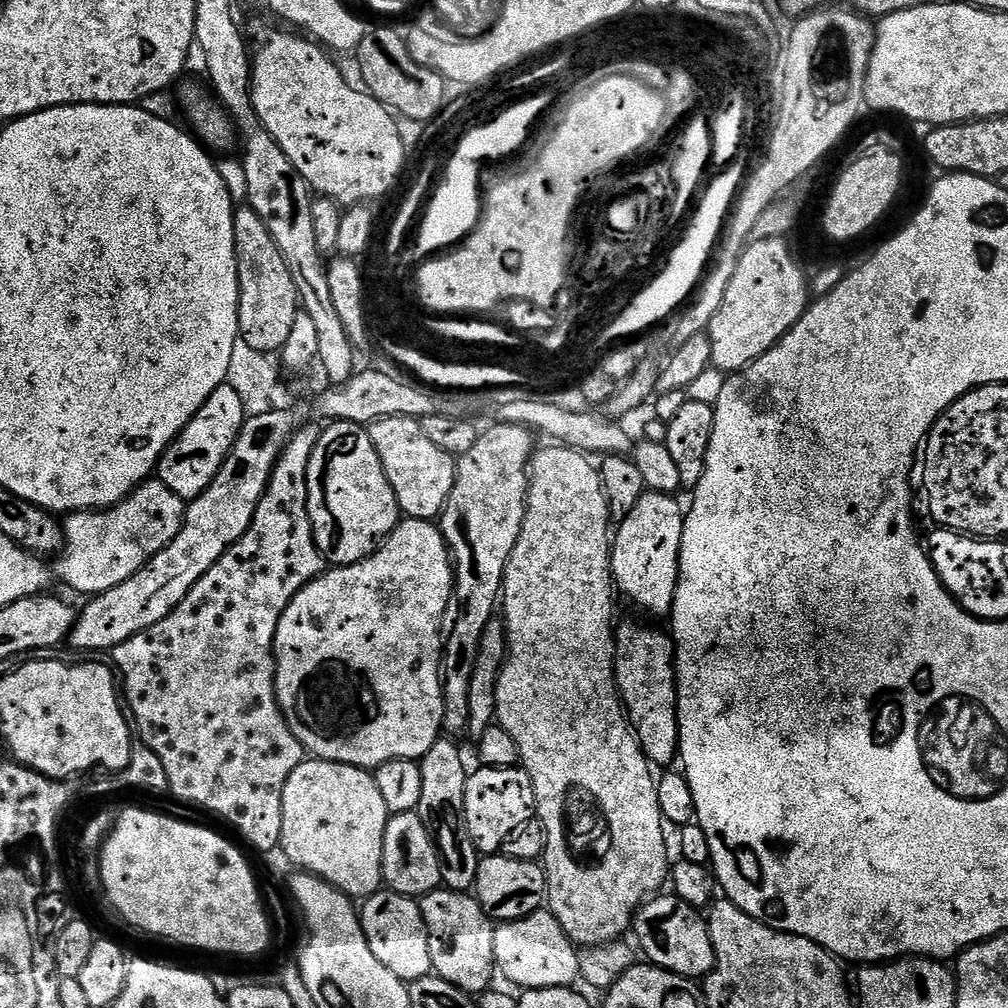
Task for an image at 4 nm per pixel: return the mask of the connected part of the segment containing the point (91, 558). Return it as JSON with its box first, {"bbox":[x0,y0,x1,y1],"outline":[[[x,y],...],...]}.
{"bbox":[54,478,186,598],"outline":[[[149,478],[113,508],[65,515],[62,520],[64,547],[54,560],[57,578],[81,592],[84,598],[98,596],[126,582],[154,554],[174,542],[184,524],[185,507],[186,501],[174,494],[170,486],[158,478]]]}

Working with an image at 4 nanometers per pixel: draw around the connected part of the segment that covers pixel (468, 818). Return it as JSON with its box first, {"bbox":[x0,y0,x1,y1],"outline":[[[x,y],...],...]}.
{"bbox":[464,766,536,854],"outline":[[[483,766],[477,767],[477,772],[473,771],[466,782],[466,806],[464,807],[464,825],[468,827],[470,838],[474,842],[477,853],[480,854],[496,854],[503,849],[506,838],[510,838],[510,833],[513,830],[518,830],[518,826],[522,826],[522,822],[533,819],[536,810],[536,799],[534,798],[534,786],[530,782],[528,773],[524,771],[523,767],[517,766],[514,768],[485,768]]]}

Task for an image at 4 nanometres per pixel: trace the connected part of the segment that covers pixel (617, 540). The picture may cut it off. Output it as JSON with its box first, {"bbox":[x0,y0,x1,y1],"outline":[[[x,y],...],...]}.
{"bbox":[612,490,685,617],"outline":[[[647,490],[638,498],[634,510],[619,521],[612,544],[612,579],[615,587],[644,612],[667,617],[672,610],[680,577],[680,547],[685,509],[675,495]]]}

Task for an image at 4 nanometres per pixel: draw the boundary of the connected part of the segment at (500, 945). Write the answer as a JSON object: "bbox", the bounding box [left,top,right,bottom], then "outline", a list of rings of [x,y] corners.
{"bbox":[494,910,580,989],"outline":[[[547,910],[530,914],[521,920],[506,920],[496,928],[494,934],[494,958],[499,975],[504,975],[512,984],[517,984],[517,989],[529,988],[567,988],[577,983],[580,975],[578,958],[580,953],[577,945],[568,939],[568,935],[558,926],[558,918]]]}

